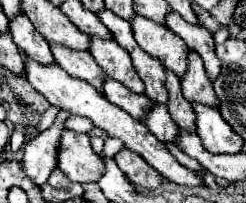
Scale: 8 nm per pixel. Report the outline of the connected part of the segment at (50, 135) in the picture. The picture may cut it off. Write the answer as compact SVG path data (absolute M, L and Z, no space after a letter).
M60 111L54 125L36 135L24 147L24 159L20 165L24 175L36 185L44 185L56 167L56 143L60 143L60 125L68 117L72 117L70 111Z

